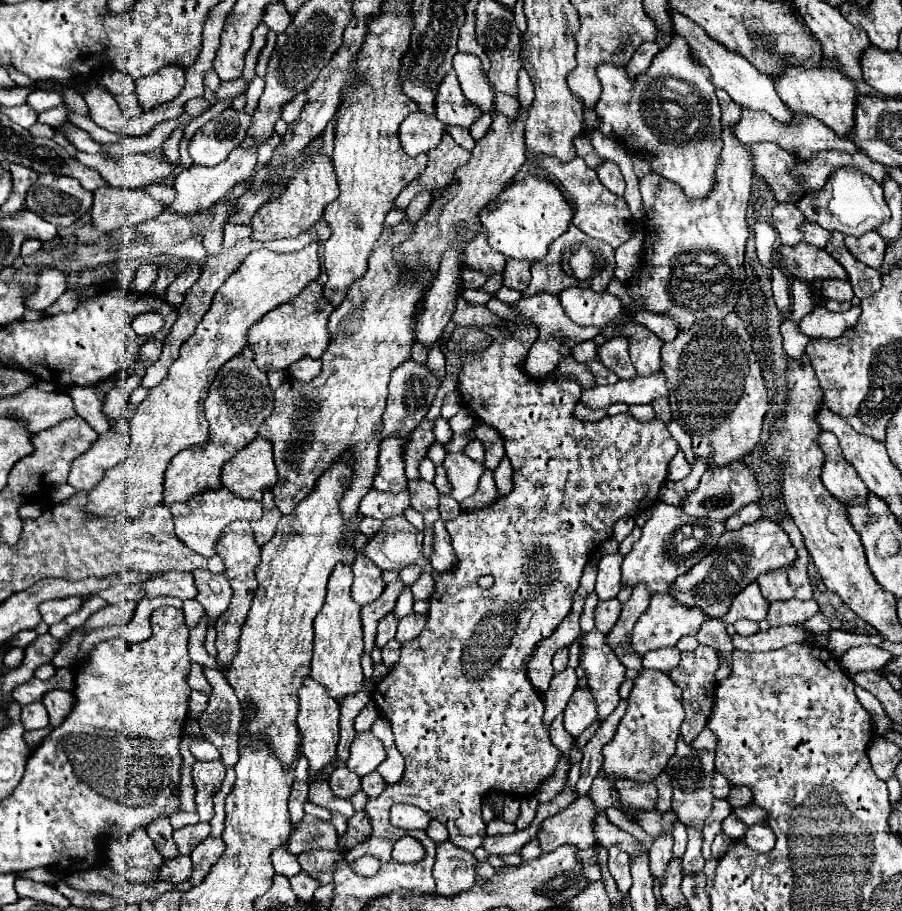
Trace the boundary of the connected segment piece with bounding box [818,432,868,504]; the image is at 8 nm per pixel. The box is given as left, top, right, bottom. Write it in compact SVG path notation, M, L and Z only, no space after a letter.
M820 432L818 446L826 456L822 466L824 488L844 504L864 504L868 488L856 474L856 470L844 460L838 438L830 432Z

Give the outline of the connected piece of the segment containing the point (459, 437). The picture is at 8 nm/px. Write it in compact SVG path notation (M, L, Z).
M462 432L462 434L454 434L454 438L444 446L448 452L460 452L466 448L466 444L470 442L470 432Z

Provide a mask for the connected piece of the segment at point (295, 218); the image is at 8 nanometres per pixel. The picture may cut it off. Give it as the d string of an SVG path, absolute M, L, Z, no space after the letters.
M312 142L310 144L312 148L312 154L314 154L314 160L310 166L306 168L300 168L290 184L288 184L288 190L274 202L270 204L262 204L258 208L258 212L254 214L252 218L252 238L258 240L258 242L268 242L268 240L276 240L276 238L292 238L292 236L298 236L302 232L308 232L324 214L324 208L338 198L338 184L336 184L336 176L334 176L334 168L332 168L332 162L322 156L318 152L320 144Z

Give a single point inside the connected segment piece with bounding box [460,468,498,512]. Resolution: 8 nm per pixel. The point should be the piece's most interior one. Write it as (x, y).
(486, 494)

